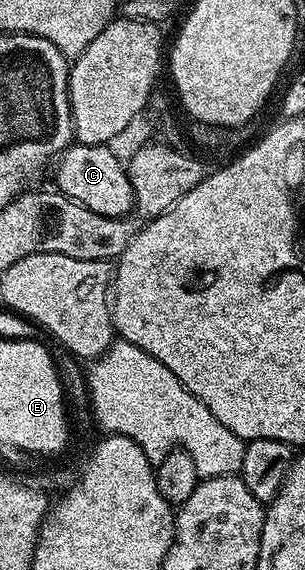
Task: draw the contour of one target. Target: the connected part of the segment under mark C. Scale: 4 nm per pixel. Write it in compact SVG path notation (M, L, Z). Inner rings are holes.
M108 144L69 145L60 156L56 157L57 184L56 191L67 198L87 206L87 210L95 210L95 214L103 214L107 218L119 218L130 215L134 211L136 194L133 192L131 178L126 165L111 152Z

